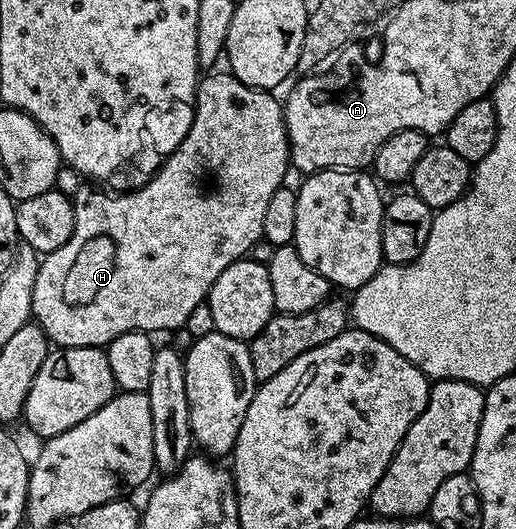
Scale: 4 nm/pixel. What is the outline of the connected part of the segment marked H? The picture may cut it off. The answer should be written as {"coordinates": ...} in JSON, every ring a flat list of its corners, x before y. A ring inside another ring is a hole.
{"coordinates":[[209,71,208,76,196,85,196,109,190,130,186,138,168,155,168,159,161,164,152,179,144,183,141,188,134,188,119,194,109,194,107,191,95,192,92,188,80,188,74,195,74,230,70,238,58,250,47,253,41,259,38,270,38,282,34,282,34,298,32,299,31,319,39,324,40,329,47,334,53,345,61,348,104,348,111,340,118,338,118,334,127,332,168,332,185,327,187,320,196,312,196,307,203,305,208,298,208,291,214,286,218,274,226,270,236,260,243,260,256,243,261,243,264,231,262,221,266,215,266,205,274,190,278,190,285,183,284,175,290,172,290,153,288,150,288,131,284,125,284,110,281,101,275,100,271,91,262,88,246,86,232,75,231,71]]}

